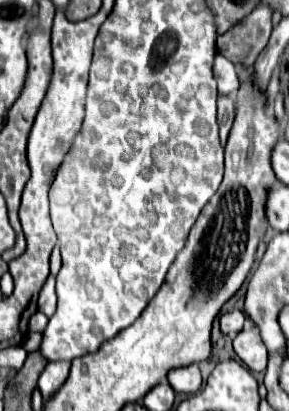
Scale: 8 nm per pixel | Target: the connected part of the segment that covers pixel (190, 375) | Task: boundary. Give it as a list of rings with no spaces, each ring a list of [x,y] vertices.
[[[193,363],[187,367],[171,369],[167,373],[167,381],[179,393],[197,393],[201,387],[201,373],[199,373],[199,367]]]

